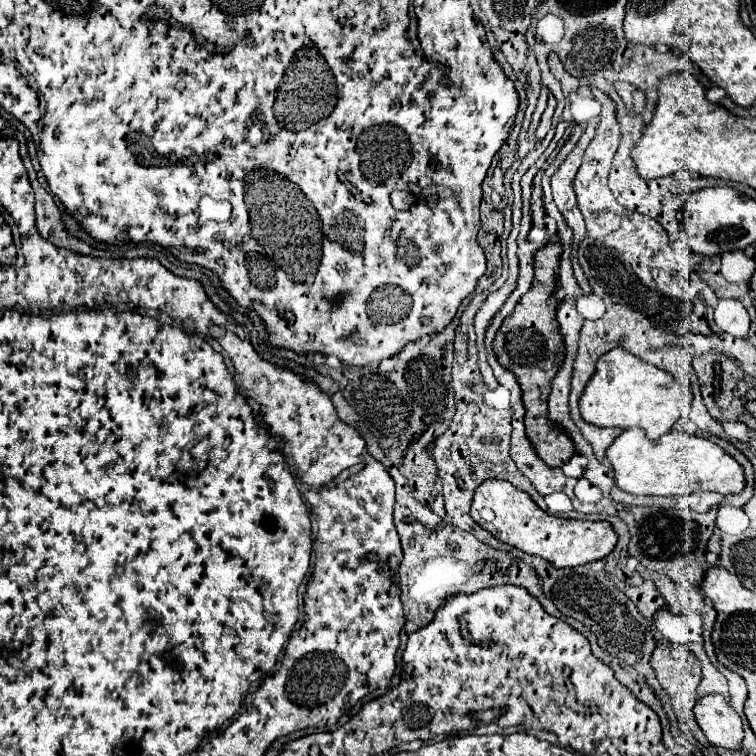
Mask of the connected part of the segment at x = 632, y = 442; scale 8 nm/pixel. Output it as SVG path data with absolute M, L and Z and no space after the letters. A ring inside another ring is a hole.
M640 428L624 430L606 450L606 458L614 468L616 486L630 494L684 496L690 492L712 490L728 496L742 492L746 486L744 468L728 452L706 438L690 436L680 430L672 430L656 442L648 440Z

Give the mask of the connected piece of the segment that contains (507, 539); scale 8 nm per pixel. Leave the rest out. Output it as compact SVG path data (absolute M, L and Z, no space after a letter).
M486 480L482 482L470 506L470 516L478 526L488 530L500 542L510 544L526 554L542 556L556 568L572 568L588 562L606 558L616 546L616 532L610 522L588 522L588 520L566 520L546 514L536 502L522 490L514 488L504 480Z

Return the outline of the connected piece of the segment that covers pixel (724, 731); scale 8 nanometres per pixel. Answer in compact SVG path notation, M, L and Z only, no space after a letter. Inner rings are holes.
M708 694L696 704L696 720L712 746L728 750L742 748L742 720L728 700L720 694Z

